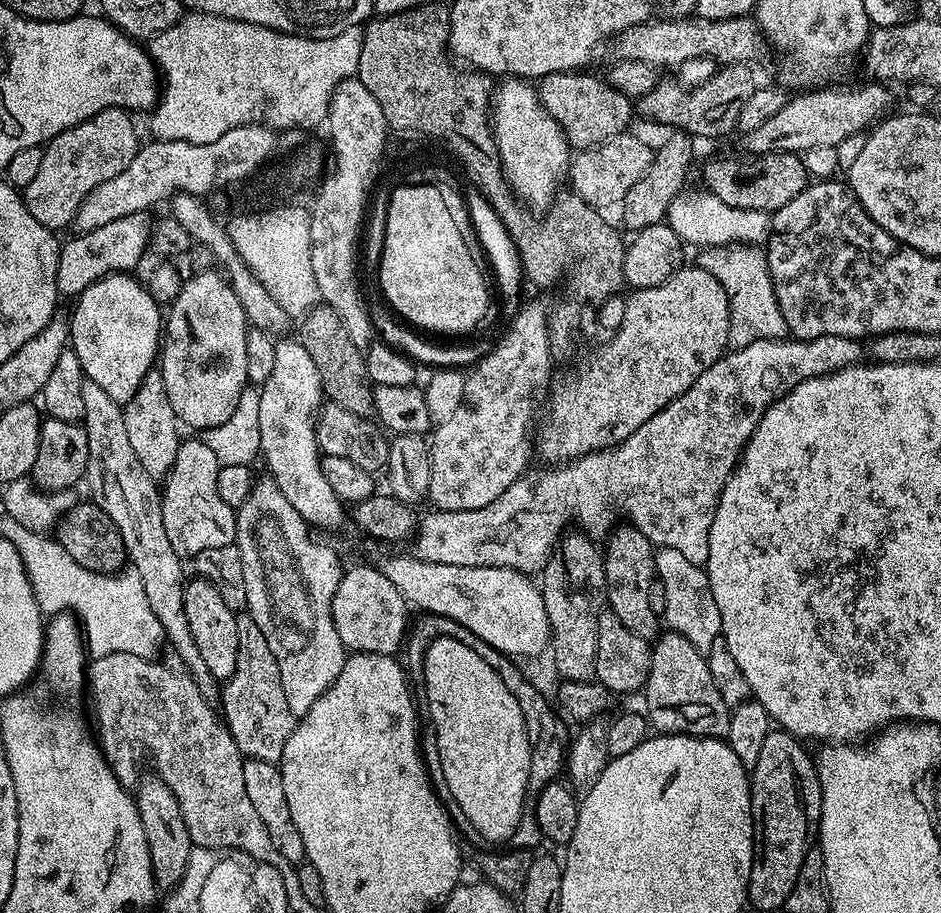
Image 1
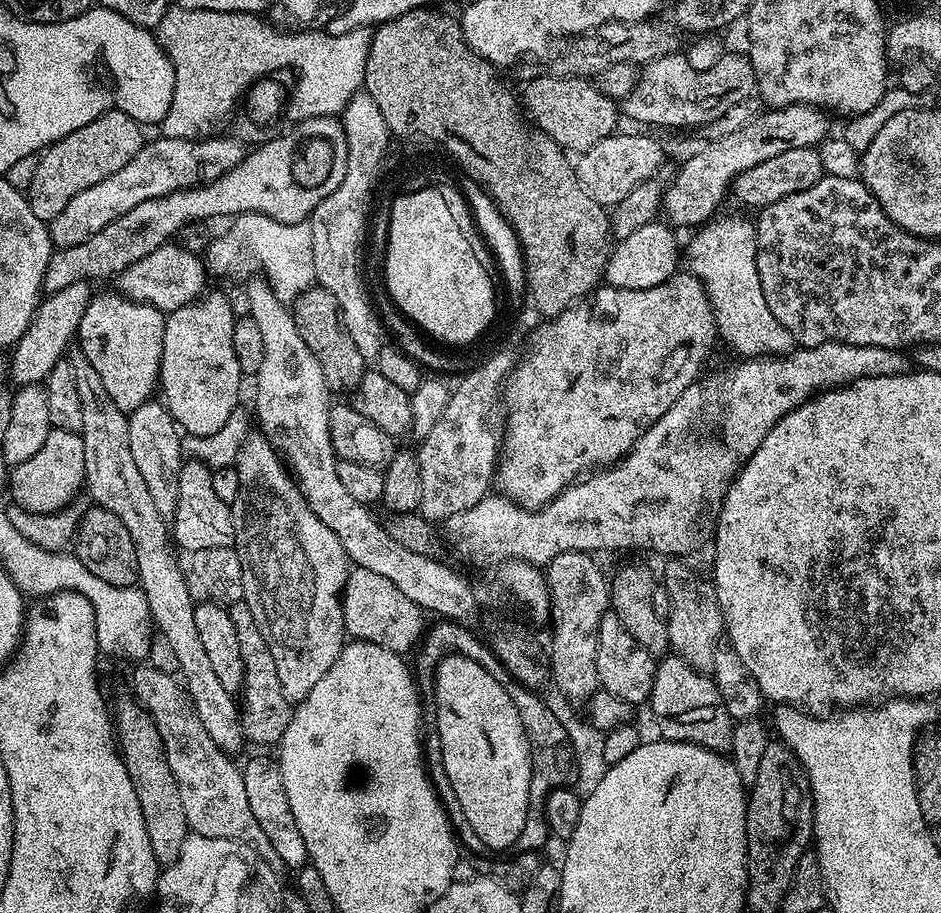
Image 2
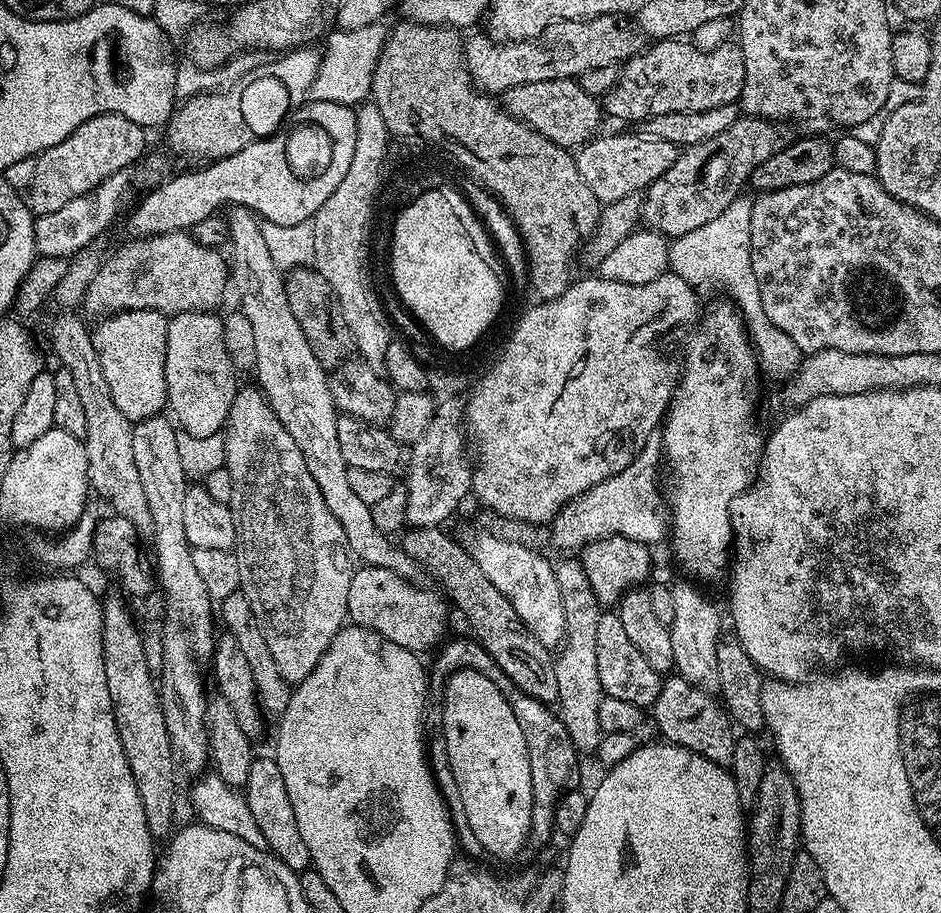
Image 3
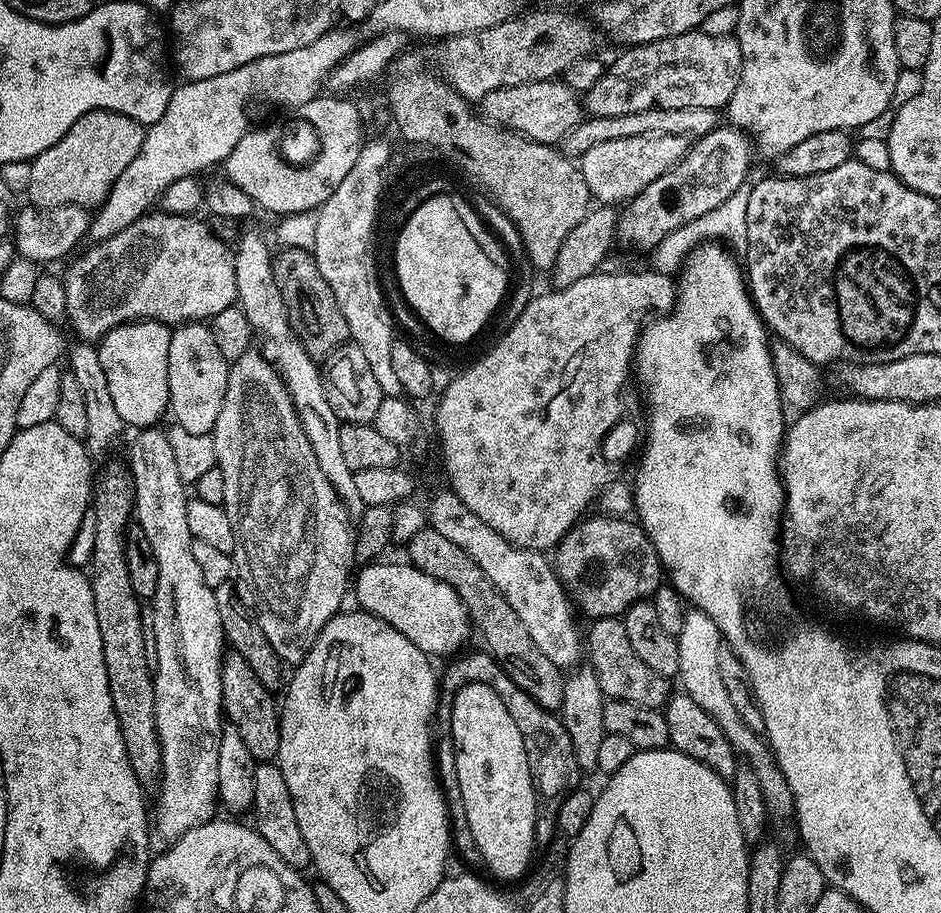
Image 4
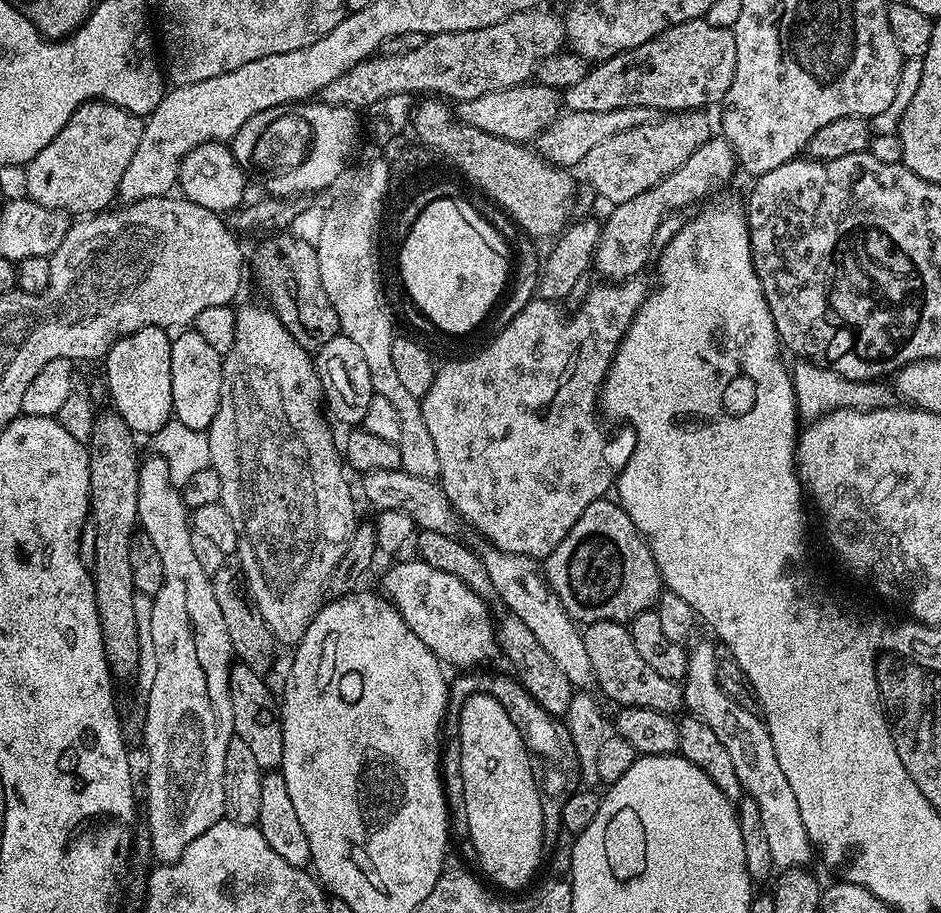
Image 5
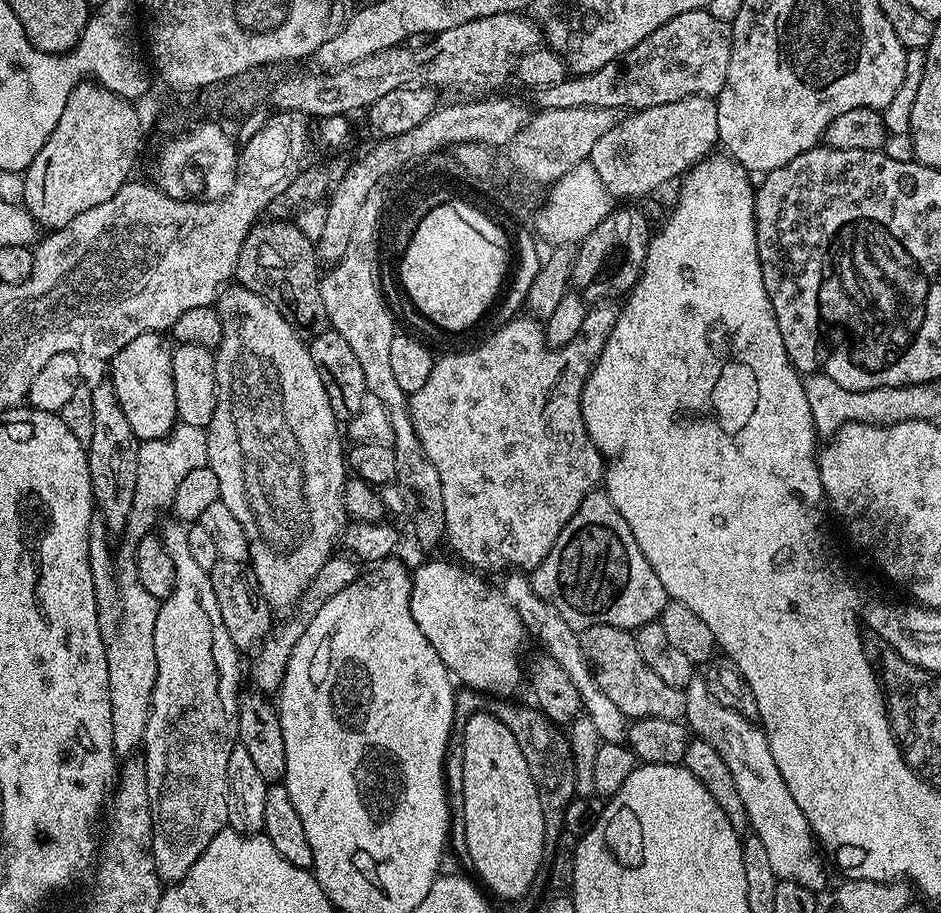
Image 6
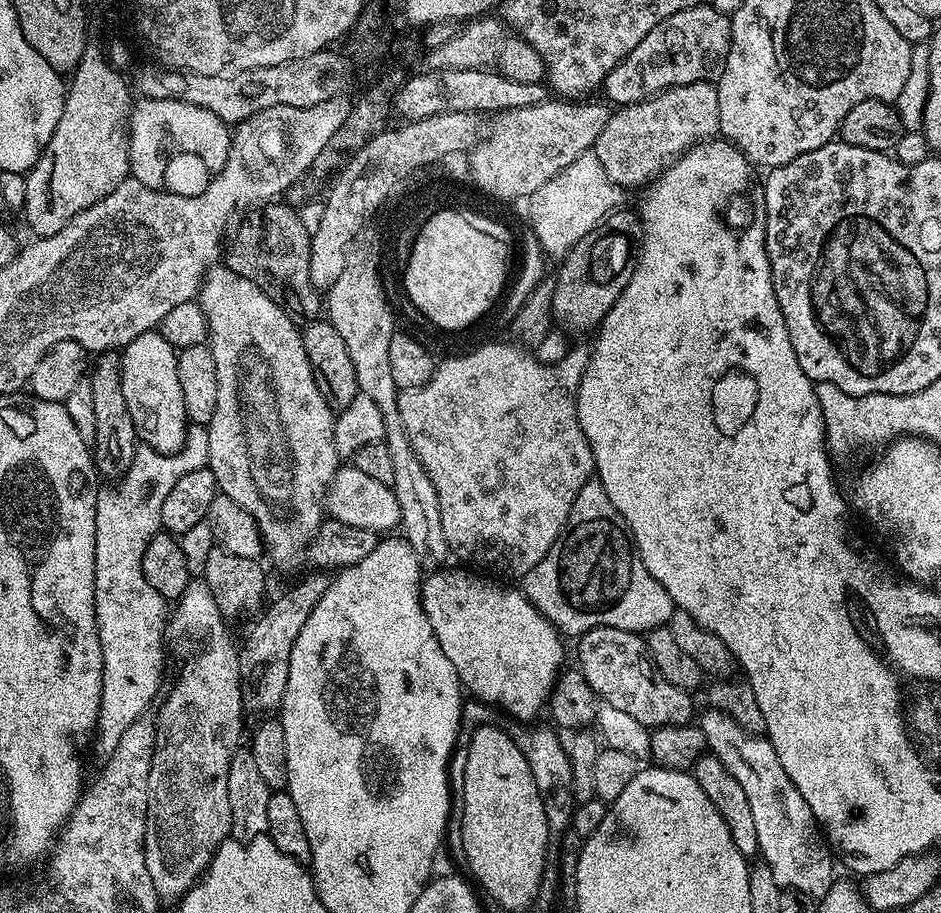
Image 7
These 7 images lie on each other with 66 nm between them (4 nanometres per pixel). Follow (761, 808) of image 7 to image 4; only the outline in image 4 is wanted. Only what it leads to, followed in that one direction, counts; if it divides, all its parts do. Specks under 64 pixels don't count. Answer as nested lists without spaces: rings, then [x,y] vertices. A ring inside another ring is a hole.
[[[689,607],[682,618],[682,628],[675,638],[678,646],[679,687],[687,692],[690,698],[694,698],[694,702],[698,702],[698,706],[702,706],[702,710],[706,710],[706,714],[710,714],[710,718],[718,722],[718,726],[722,726],[722,734],[726,734],[737,757],[743,758],[754,770],[754,774],[758,774],[758,786],[762,786],[762,798],[766,802],[769,813],[773,817],[791,817],[794,805],[790,786],[782,770],[776,765],[776,760],[772,757],[772,749],[768,747],[761,733],[750,730],[750,726],[742,722],[738,710],[734,710],[734,702],[730,702],[730,693],[722,682],[718,667],[718,646],[722,643],[722,637],[718,626],[714,626],[710,614]]]

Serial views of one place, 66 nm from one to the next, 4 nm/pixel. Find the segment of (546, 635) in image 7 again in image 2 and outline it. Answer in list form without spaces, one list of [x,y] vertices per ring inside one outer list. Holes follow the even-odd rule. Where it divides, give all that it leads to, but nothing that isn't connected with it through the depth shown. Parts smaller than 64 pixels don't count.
[[[353,567],[344,587],[344,631],[352,640],[365,640],[391,652],[408,654],[412,644],[419,645],[426,632],[426,613],[419,608],[394,582],[374,574],[374,570]]]

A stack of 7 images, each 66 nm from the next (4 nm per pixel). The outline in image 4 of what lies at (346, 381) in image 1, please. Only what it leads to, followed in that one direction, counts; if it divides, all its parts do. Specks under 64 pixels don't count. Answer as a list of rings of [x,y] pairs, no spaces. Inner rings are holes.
[[[281,247],[272,258],[274,282],[278,282],[278,290],[282,290],[282,302],[286,302],[286,310],[290,318],[290,326],[294,334],[302,342],[306,354],[320,362],[338,346],[349,343],[346,318],[342,318],[342,310],[334,298],[334,290],[322,278],[322,270],[318,270],[316,258],[307,247]]]

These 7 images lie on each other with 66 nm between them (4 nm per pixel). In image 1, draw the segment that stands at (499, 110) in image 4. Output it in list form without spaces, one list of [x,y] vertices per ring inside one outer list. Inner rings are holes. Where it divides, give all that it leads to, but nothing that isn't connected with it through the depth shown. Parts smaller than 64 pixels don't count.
[[[584,70],[555,72],[539,81],[542,106],[562,126],[573,149],[583,150],[604,144],[610,138],[625,135],[634,119],[634,104],[626,94],[614,89],[607,79],[587,76]]]

